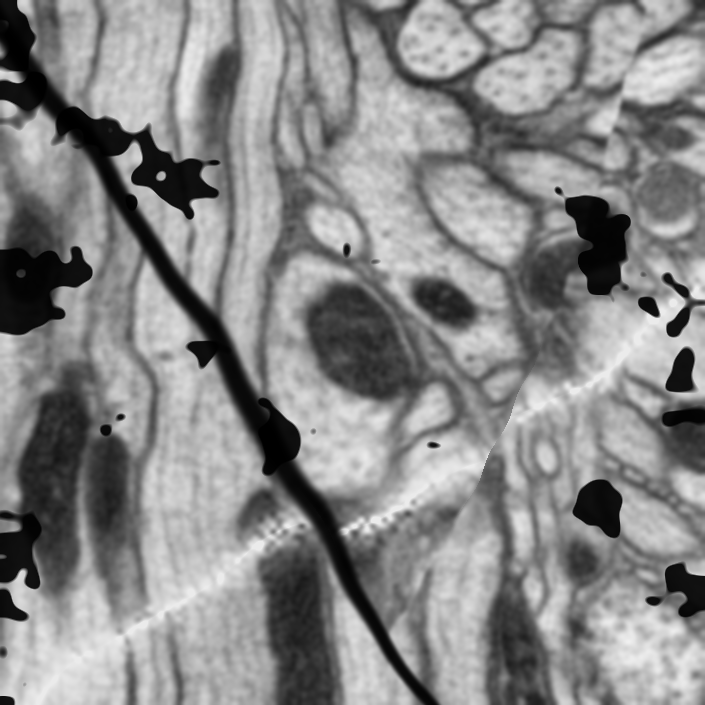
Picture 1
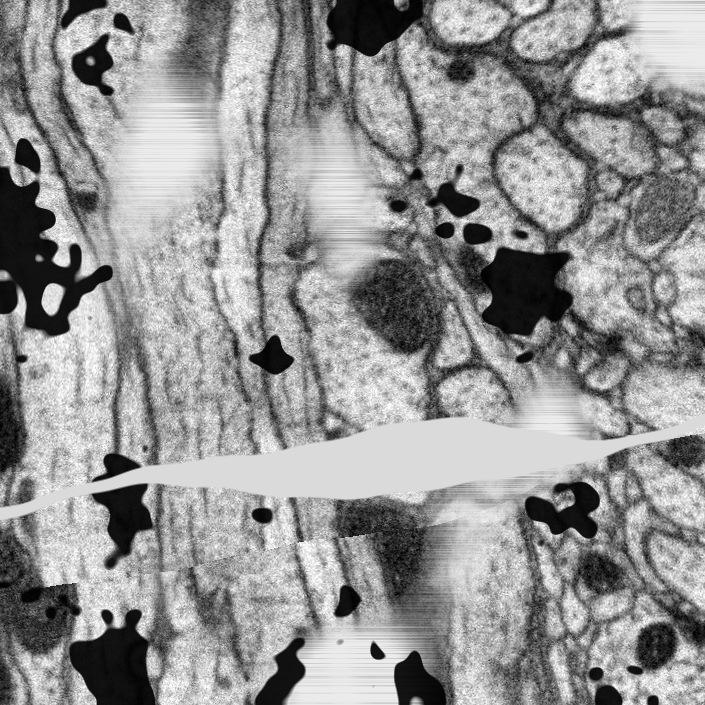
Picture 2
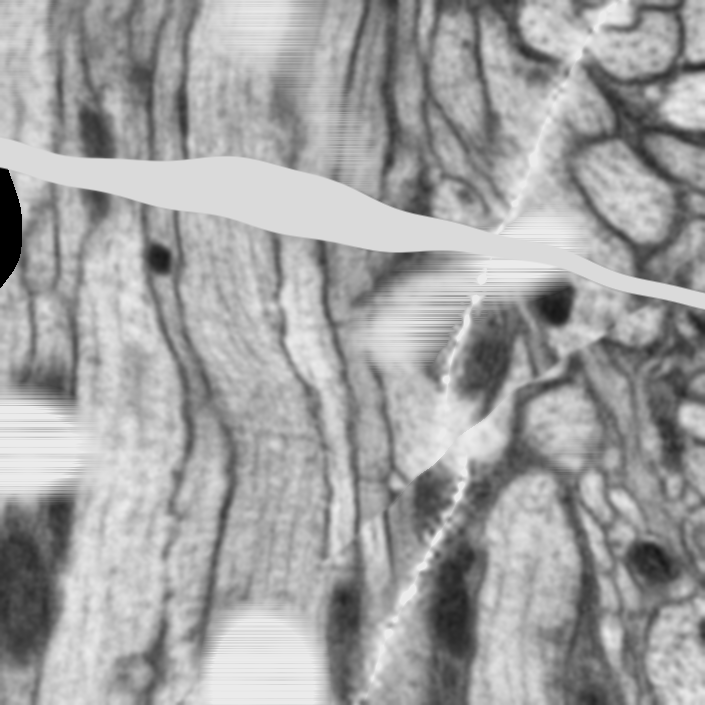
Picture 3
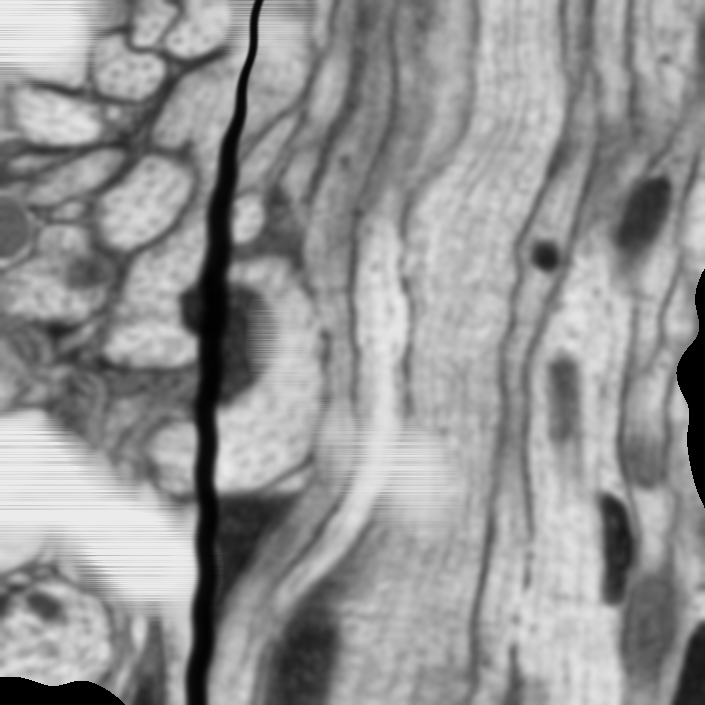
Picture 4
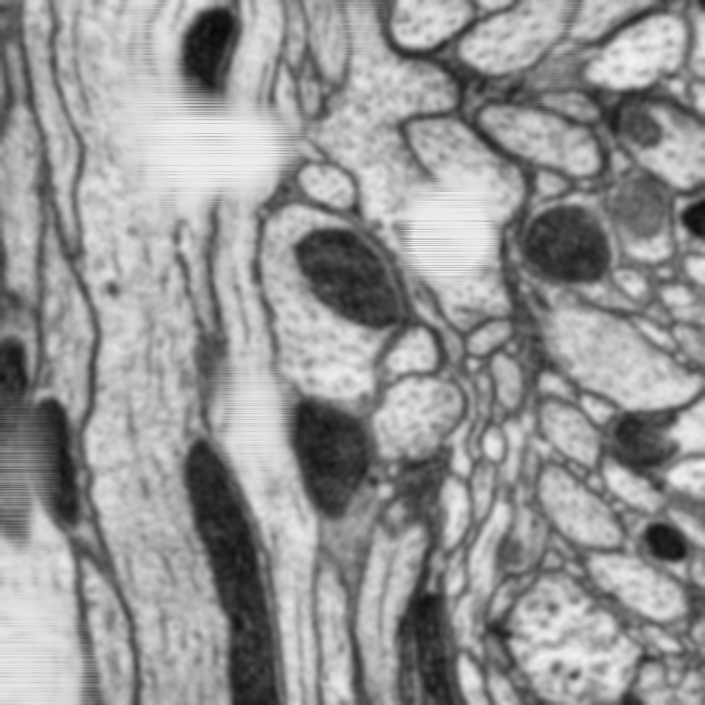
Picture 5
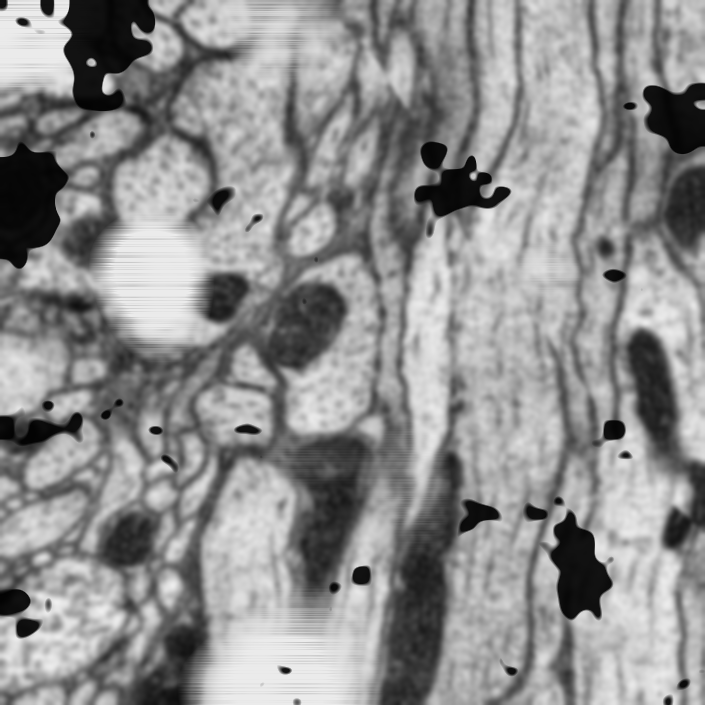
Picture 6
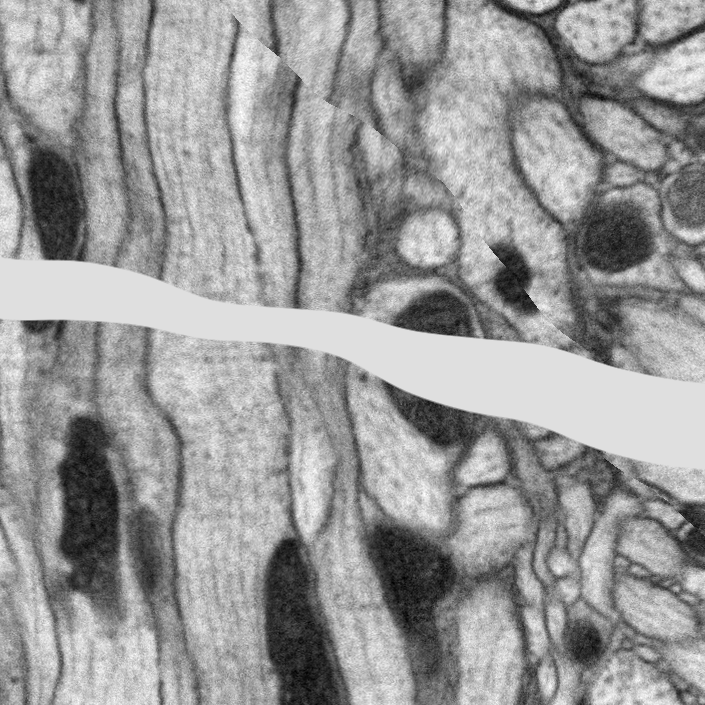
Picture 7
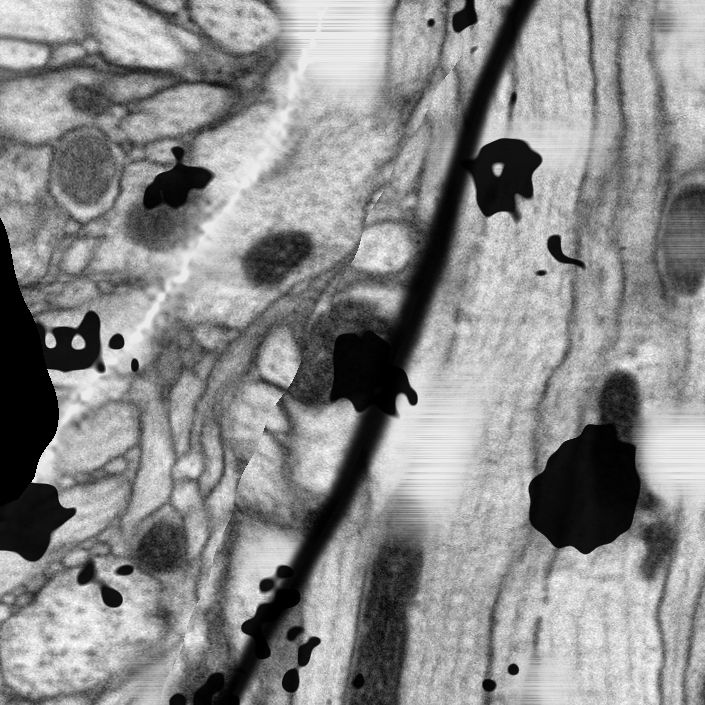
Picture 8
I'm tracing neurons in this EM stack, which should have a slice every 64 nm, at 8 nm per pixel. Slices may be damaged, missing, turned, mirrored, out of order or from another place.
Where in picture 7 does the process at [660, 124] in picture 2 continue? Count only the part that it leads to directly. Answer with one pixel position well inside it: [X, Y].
[660, 115]

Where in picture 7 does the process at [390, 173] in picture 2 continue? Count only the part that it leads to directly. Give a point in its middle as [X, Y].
[384, 83]

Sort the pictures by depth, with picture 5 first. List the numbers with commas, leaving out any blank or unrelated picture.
5, 1, 7, 8, 6, 4, 3, 2

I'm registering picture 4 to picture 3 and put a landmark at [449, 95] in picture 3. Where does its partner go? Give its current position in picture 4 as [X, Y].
[274, 104]

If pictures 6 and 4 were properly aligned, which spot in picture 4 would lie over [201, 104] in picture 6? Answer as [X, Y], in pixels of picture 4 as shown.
[184, 115]

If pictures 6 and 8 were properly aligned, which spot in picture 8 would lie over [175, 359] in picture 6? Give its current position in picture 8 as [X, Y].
[208, 343]

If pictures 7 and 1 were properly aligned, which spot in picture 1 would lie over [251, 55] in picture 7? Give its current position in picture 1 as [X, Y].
[199, 41]

